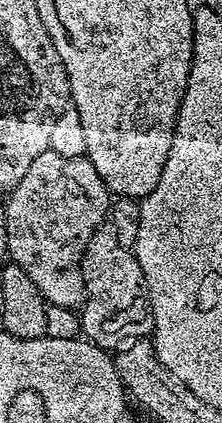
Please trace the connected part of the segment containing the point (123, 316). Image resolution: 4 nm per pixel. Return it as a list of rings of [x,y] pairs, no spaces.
[[[108,222],[101,224],[92,238],[88,238],[88,246],[84,246],[82,273],[86,302],[80,309],[80,315],[85,339],[99,348],[114,350],[123,342],[151,335],[154,319],[150,313],[150,295],[142,277],[140,262],[136,262],[131,249],[120,246],[116,230],[112,230]]]

